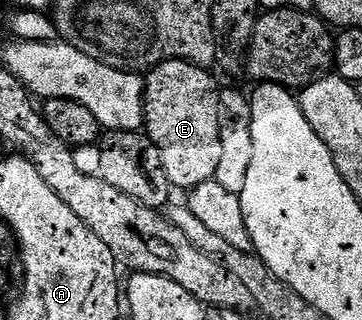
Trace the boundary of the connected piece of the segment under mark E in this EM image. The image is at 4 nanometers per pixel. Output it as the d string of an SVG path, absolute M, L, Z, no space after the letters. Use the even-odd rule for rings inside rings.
M164 61L159 63L151 70L148 70L147 76L144 78L145 83L145 120L143 129L147 136L155 143L155 147L159 147L159 159L163 159L163 171L167 171L167 179L170 186L174 190L182 189L188 191L199 187L199 183L207 183L216 178L219 171L219 159L223 156L223 139L219 139L219 95L221 89L215 78L209 74L208 68L200 65L193 65L189 61Z

